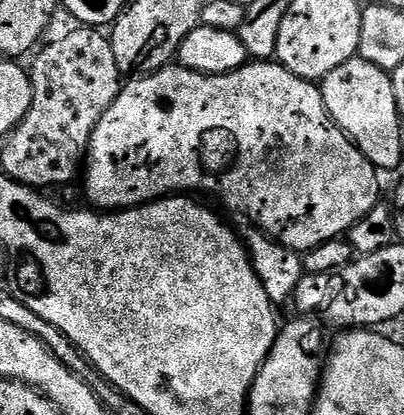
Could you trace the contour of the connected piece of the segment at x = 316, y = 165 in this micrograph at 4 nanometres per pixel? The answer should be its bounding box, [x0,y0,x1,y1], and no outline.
[84,61,380,253]

